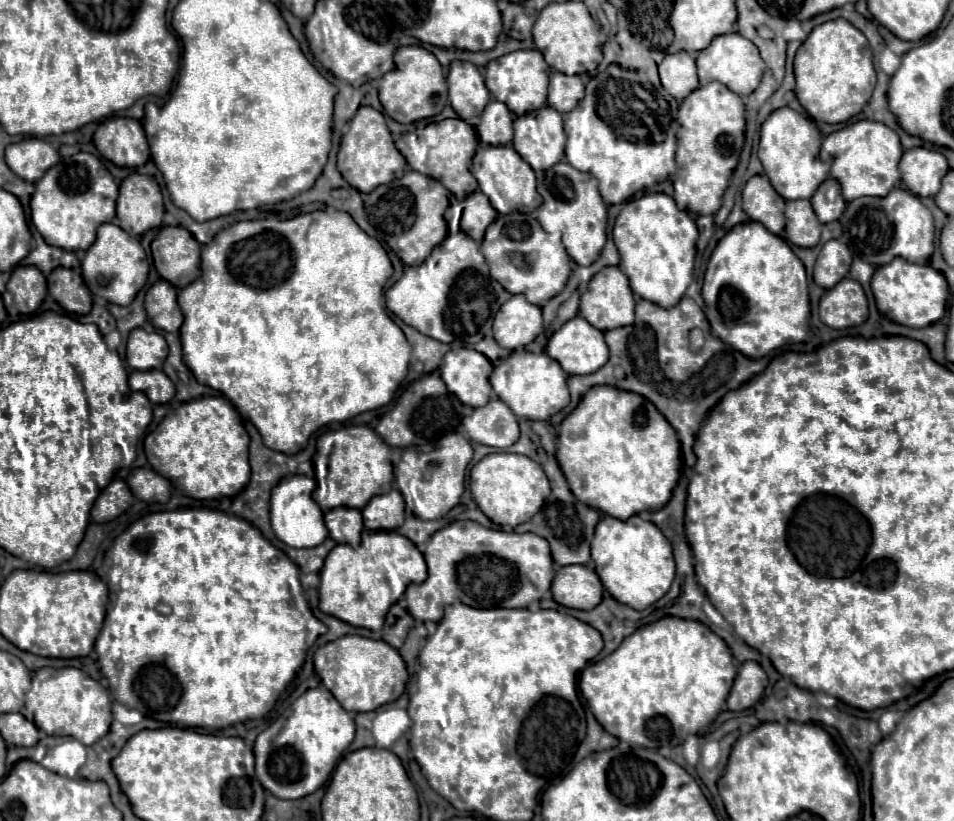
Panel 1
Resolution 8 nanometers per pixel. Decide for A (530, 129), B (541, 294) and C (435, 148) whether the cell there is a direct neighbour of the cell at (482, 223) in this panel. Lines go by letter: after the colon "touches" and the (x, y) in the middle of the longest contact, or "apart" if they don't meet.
A: apart
B: touches (490, 224)
C: touches (464, 198)

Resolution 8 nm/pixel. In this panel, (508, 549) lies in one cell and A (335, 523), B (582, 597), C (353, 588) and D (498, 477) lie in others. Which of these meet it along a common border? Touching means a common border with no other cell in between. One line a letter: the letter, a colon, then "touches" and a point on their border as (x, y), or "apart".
A: apart
B: touches (552, 581)
C: touches (418, 582)
D: touches (508, 529)

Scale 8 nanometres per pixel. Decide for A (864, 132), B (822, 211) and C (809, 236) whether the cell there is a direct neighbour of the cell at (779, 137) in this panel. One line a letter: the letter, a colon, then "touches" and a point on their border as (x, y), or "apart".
A: touches (823, 160)
B: touches (818, 187)
C: touches (798, 199)

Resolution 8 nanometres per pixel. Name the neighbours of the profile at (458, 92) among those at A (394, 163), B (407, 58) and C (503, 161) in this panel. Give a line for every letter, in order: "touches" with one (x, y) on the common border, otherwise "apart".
A: apart
B: touches (447, 87)
C: apart

